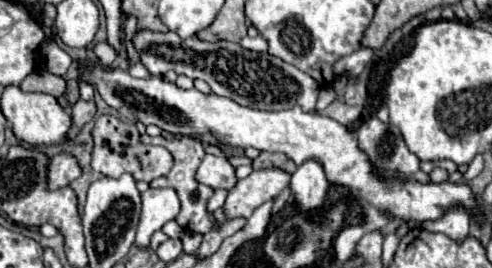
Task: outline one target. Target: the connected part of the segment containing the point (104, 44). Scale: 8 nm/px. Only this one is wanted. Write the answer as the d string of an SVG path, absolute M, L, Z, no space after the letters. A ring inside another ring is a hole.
M100 41L100 43L96 43L94 53L98 55L98 59L102 59L102 63L114 63L114 59L118 57L116 49L114 49L108 41Z

